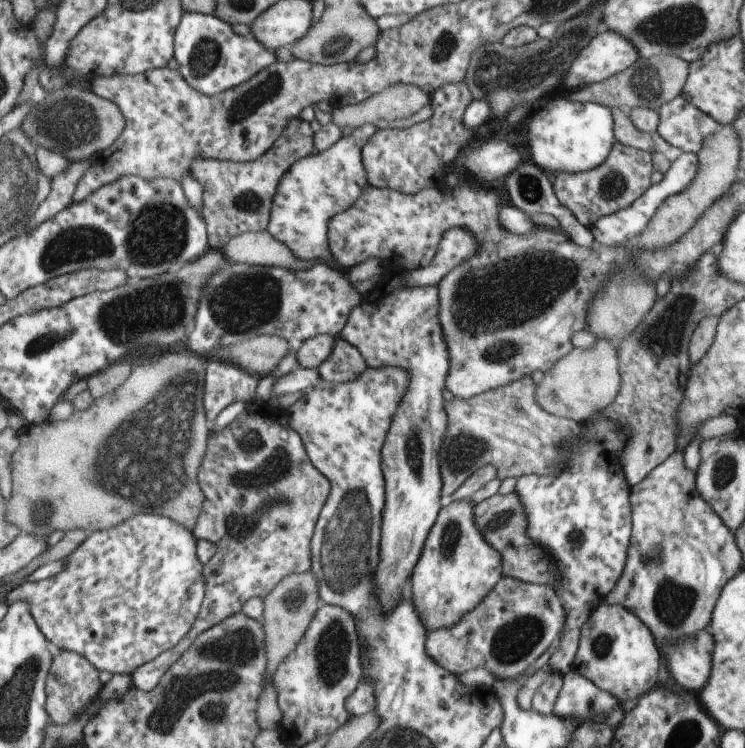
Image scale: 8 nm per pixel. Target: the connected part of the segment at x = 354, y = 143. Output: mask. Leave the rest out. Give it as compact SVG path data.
M367 122L351 129L351 133L340 136L327 150L299 159L299 164L283 176L283 184L279 184L279 196L275 196L275 208L270 208L269 224L266 231L284 244L304 264L320 262L330 258L329 242L327 238L327 224L338 212L345 211L357 202L358 196L367 186L366 172L361 159L361 148L372 138L377 129Z

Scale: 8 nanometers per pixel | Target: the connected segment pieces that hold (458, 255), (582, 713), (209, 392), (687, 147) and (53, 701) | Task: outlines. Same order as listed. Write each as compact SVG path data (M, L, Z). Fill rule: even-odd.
M459 227L446 230L438 242L438 251L431 262L421 270L403 273L400 281L403 287L426 287L435 285L454 266L463 264L465 259L476 253L477 238Z
M575 670L562 675L562 685L555 699L552 713L564 719L573 719L577 724L593 720L597 715L607 715L619 702L614 696L603 692L592 681Z
M213 358L208 361L204 383L206 384L206 391L203 393L203 408L206 408L207 420L212 420L210 433L222 431L227 422L237 418L245 404L253 398L255 384L258 384L253 375L246 373L237 365Z
M679 94L659 107L657 112L658 123L655 131L667 144L687 153L696 154L701 150L705 138L709 138L719 128L713 118Z
M67 649L60 651L60 655L52 659L45 688L48 696L46 707L53 724L66 725L96 702L105 684L99 680L100 670L85 655Z

